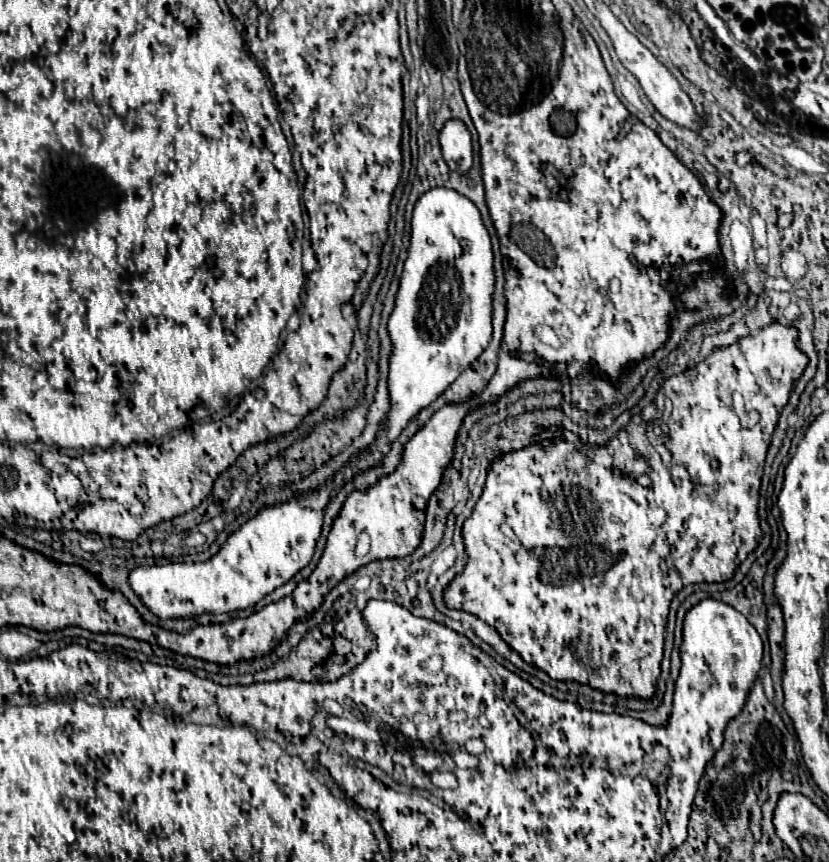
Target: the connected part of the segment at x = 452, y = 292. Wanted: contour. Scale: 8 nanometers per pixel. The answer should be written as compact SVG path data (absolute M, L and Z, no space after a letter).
M431 188L427 190L415 204L413 210L413 218L411 218L411 246L409 246L409 256L405 260L405 268L401 274L401 284L399 284L399 292L397 292L397 300L395 300L395 310L391 312L389 318L389 336L393 342L393 356L389 362L389 394L391 394L391 402L394 403L392 415L388 419L388 430L386 434L392 434L392 443L398 438L413 416L417 416L417 412L421 412L421 408L427 408L433 400L437 400L437 396L441 396L441 392L445 392L445 388L449 388L449 384L453 384L453 380L457 380L457 376L473 362L477 360L477 356L489 346L491 334L493 334L493 290L495 290L495 272L493 272L493 250L491 250L491 236L487 226L483 224L481 212L479 208L467 198L461 196L459 192L453 192L449 188Z

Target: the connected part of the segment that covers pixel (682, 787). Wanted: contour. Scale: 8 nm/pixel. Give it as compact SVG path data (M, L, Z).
M705 598L685 614L683 644L679 648L679 654L681 670L675 684L673 708L667 724L647 728L647 724L641 722L641 726L645 728L641 728L643 732L639 732L645 736L645 746L659 744L669 750L669 770L665 774L669 800L665 812L666 821L667 814L683 814L685 808L692 811L697 784L705 770L705 764L721 748L725 726L741 712L749 688L757 678L763 658L763 642L757 630L741 612L721 600Z

